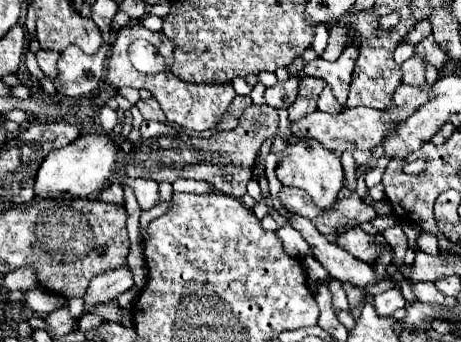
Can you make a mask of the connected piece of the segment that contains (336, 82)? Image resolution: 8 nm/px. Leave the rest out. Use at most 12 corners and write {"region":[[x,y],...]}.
{"region":[[359,45],[345,47],[335,63],[321,57],[303,75],[325,79],[345,107]]}

